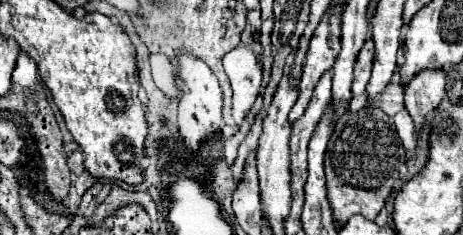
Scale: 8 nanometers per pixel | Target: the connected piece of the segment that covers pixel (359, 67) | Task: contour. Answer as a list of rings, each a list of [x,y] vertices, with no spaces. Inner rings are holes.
[[[366,40],[354,66],[354,80],[352,80],[352,96],[360,96],[366,92],[370,70],[372,70],[372,58],[374,58],[374,42]]]

